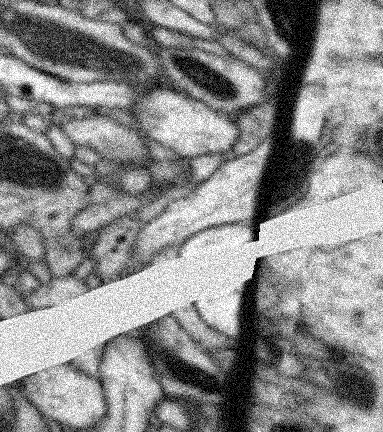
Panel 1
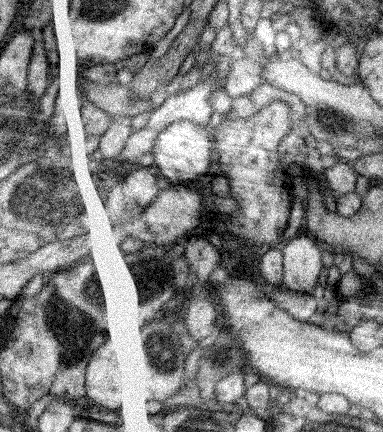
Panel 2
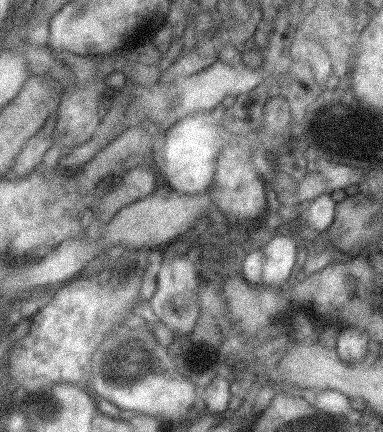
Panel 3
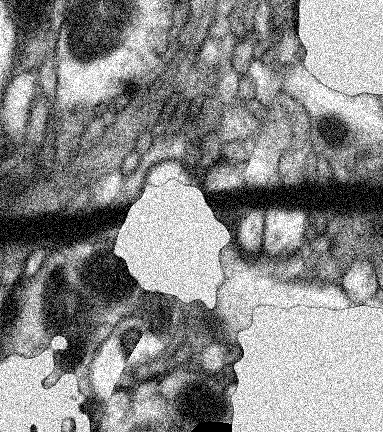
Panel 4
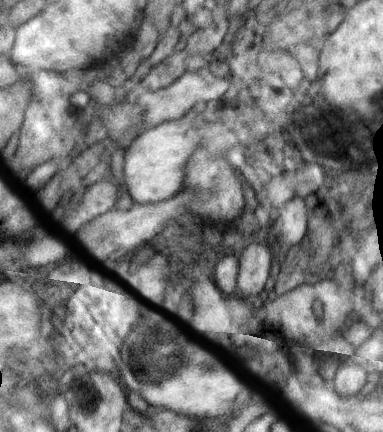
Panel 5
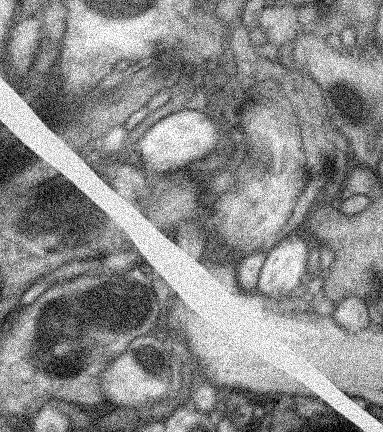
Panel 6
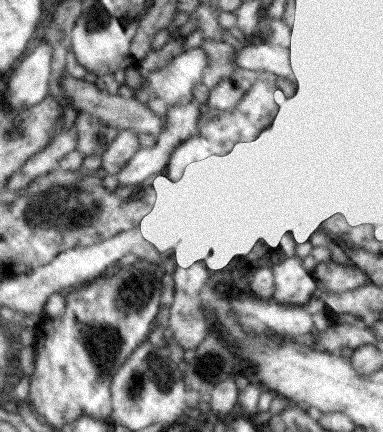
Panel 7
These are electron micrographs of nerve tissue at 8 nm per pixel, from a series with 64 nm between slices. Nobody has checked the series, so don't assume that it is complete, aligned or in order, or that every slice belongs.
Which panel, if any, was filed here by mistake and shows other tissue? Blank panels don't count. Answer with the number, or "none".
1

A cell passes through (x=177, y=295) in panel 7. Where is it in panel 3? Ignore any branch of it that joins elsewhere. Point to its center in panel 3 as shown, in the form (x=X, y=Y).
(x=175, y=305)

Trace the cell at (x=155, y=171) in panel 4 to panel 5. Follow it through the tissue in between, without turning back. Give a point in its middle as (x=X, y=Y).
(x=155, y=159)

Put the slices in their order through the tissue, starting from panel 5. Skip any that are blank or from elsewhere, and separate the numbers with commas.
5, 3, 7, 2, 4, 6

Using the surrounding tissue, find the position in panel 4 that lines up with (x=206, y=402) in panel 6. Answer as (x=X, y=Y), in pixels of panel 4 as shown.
(x=212, y=364)

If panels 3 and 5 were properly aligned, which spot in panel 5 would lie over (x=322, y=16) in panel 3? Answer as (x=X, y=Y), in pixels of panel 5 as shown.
(x=291, y=23)

